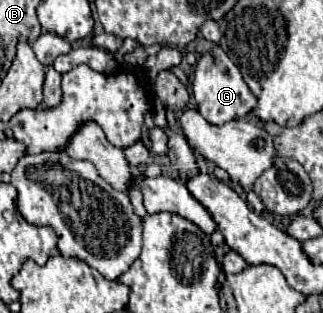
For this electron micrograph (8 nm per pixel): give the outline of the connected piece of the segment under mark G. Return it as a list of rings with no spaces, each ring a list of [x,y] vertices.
[[[217,45],[211,51],[203,53],[201,59],[195,65],[195,77],[193,77],[193,97],[197,105],[205,105],[205,119],[209,123],[227,123],[231,119],[241,119],[253,115],[257,107],[257,97],[249,89],[249,85],[243,81],[243,75],[239,67],[227,57],[227,53]]]

